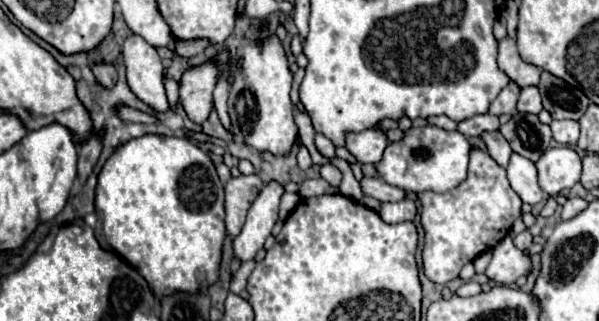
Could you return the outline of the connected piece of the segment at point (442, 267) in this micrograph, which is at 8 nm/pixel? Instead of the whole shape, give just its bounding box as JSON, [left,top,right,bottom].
[418,146,522,286]

